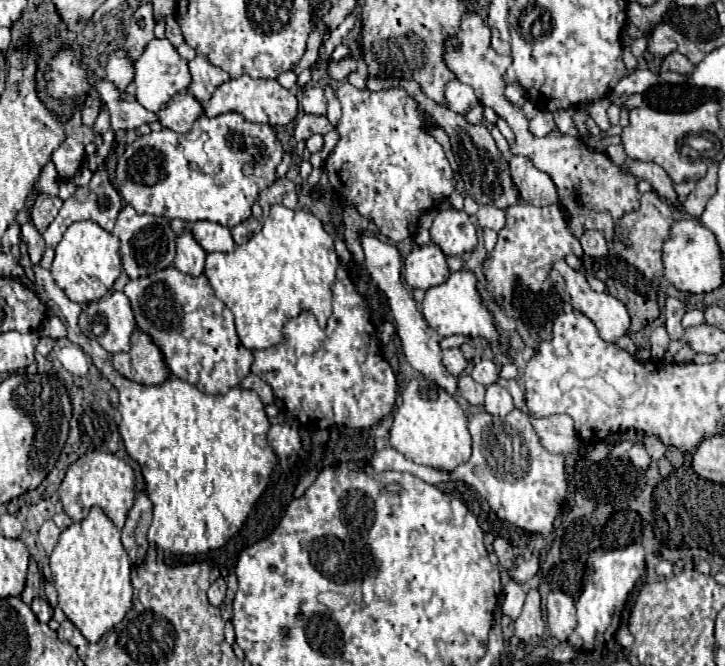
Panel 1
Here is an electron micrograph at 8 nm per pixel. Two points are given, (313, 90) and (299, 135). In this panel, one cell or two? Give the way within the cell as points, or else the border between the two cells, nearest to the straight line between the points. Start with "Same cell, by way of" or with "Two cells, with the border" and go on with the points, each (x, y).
Two cells, with the border (301, 113), (308, 115), (326, 116)

